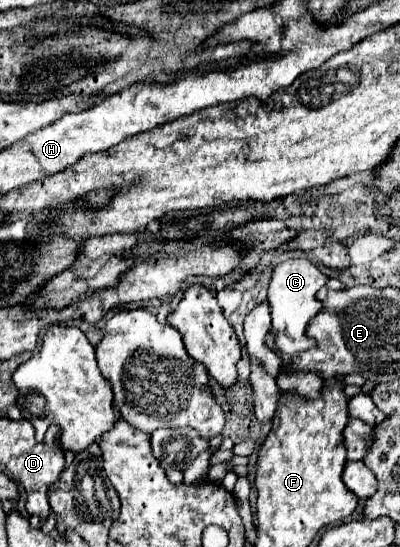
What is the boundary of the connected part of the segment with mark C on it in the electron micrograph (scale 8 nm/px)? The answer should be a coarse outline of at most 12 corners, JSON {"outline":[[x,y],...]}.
{"outline":[[309,259],[275,265],[267,289],[281,353],[315,347],[305,335],[327,275]]}

